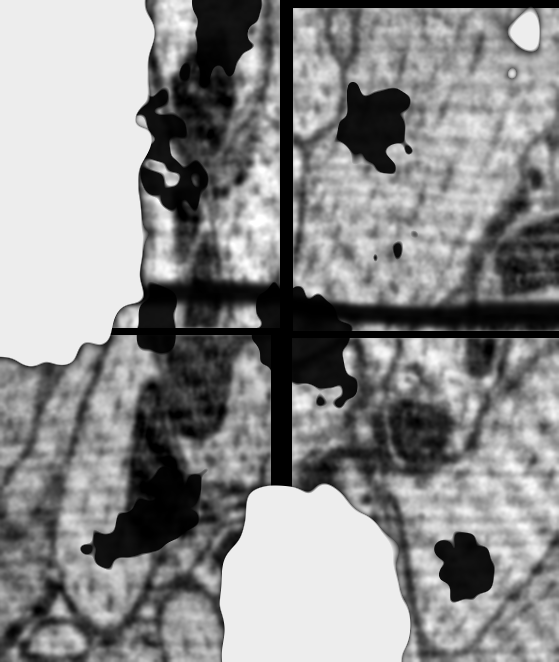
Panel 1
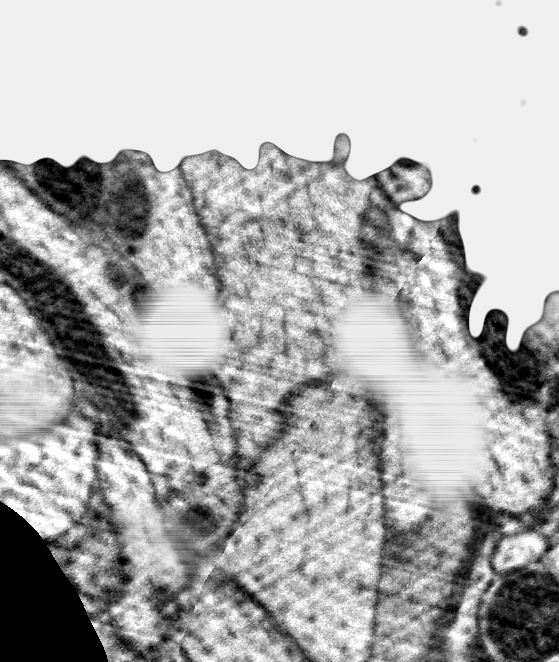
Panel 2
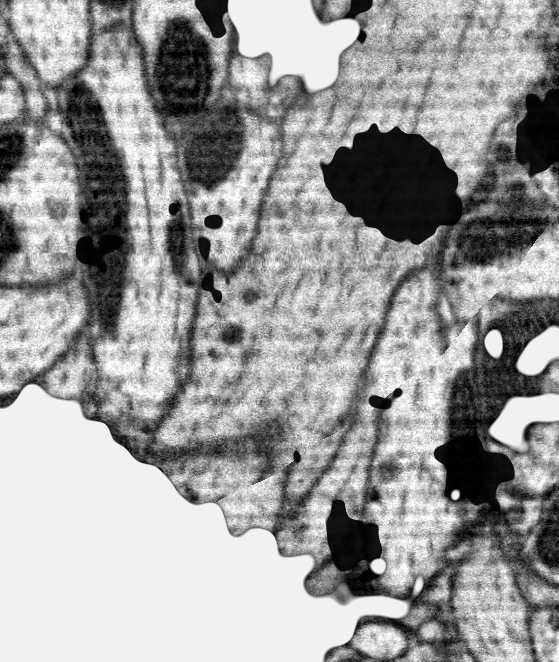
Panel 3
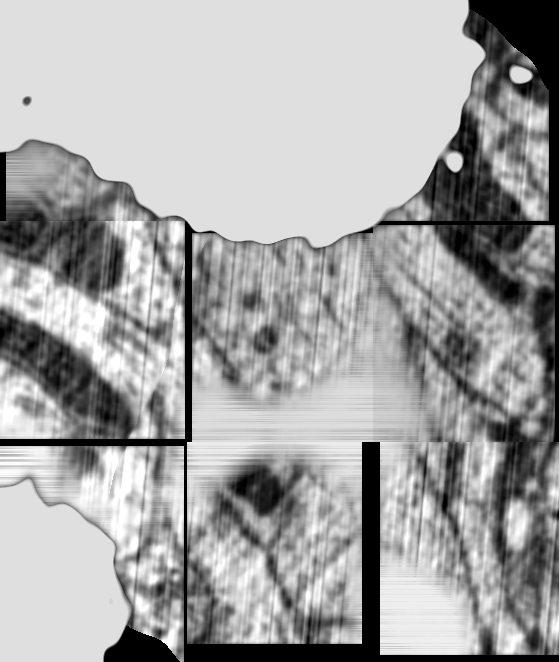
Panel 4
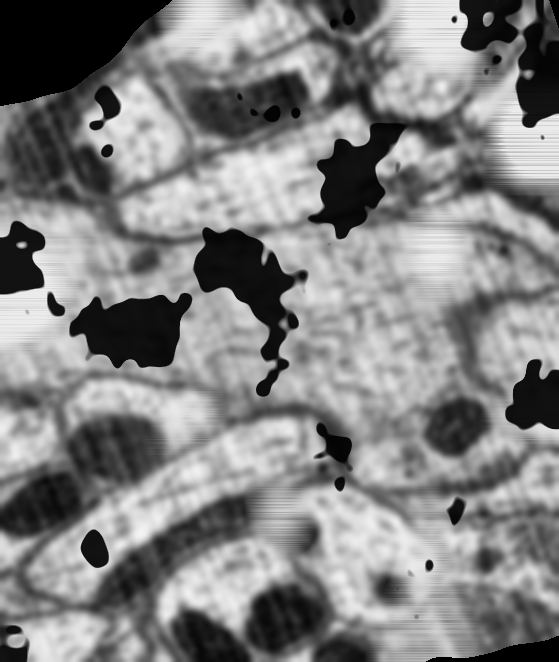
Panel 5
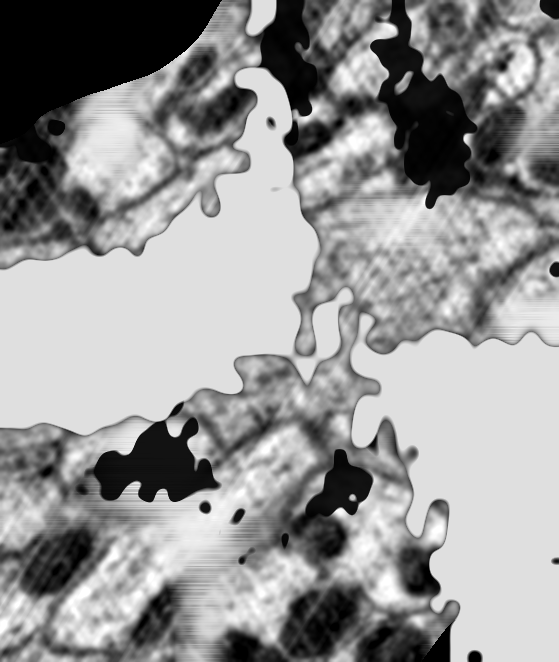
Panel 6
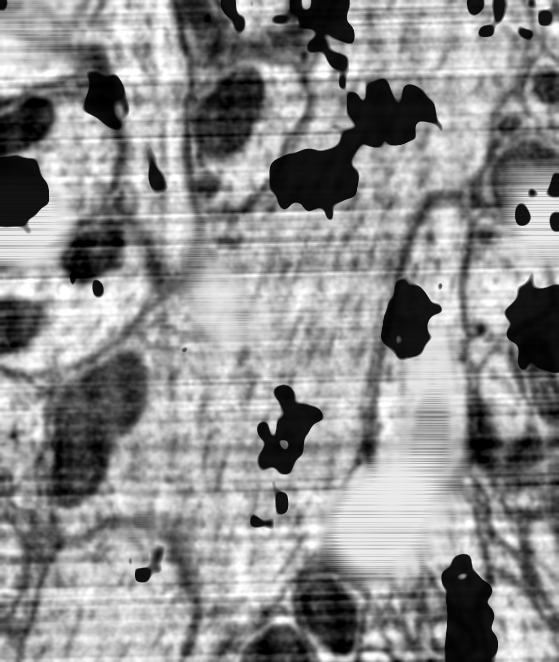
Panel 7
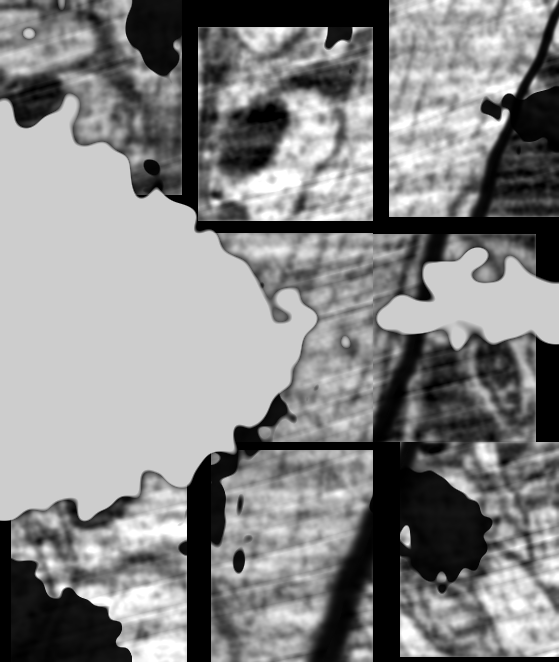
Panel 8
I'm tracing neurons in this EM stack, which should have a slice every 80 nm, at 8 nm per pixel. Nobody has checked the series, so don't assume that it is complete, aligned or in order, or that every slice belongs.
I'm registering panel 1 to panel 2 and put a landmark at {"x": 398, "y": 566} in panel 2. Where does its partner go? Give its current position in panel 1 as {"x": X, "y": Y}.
{"x": 535, "y": 598}

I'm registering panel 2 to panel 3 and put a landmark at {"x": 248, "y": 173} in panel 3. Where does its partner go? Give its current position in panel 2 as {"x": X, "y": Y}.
{"x": 169, "y": 208}

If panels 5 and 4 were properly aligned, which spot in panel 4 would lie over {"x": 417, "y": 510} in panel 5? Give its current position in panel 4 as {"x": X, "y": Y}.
{"x": 173, "y": 507}

